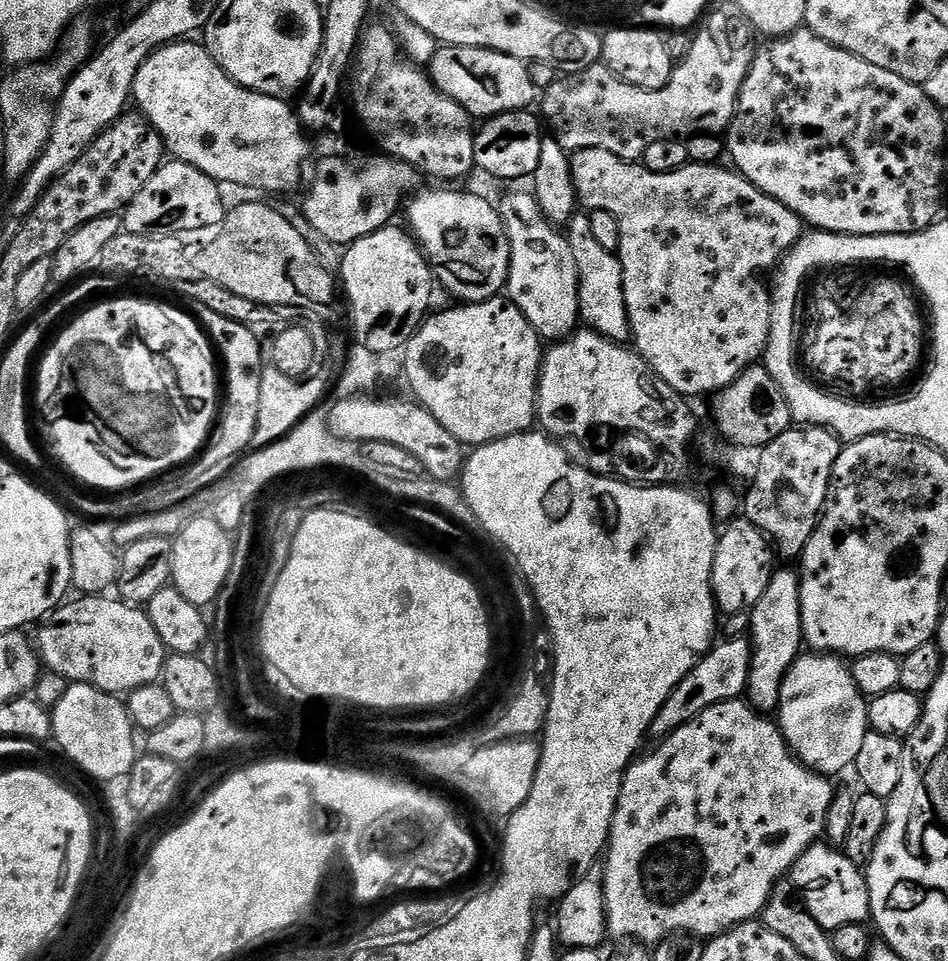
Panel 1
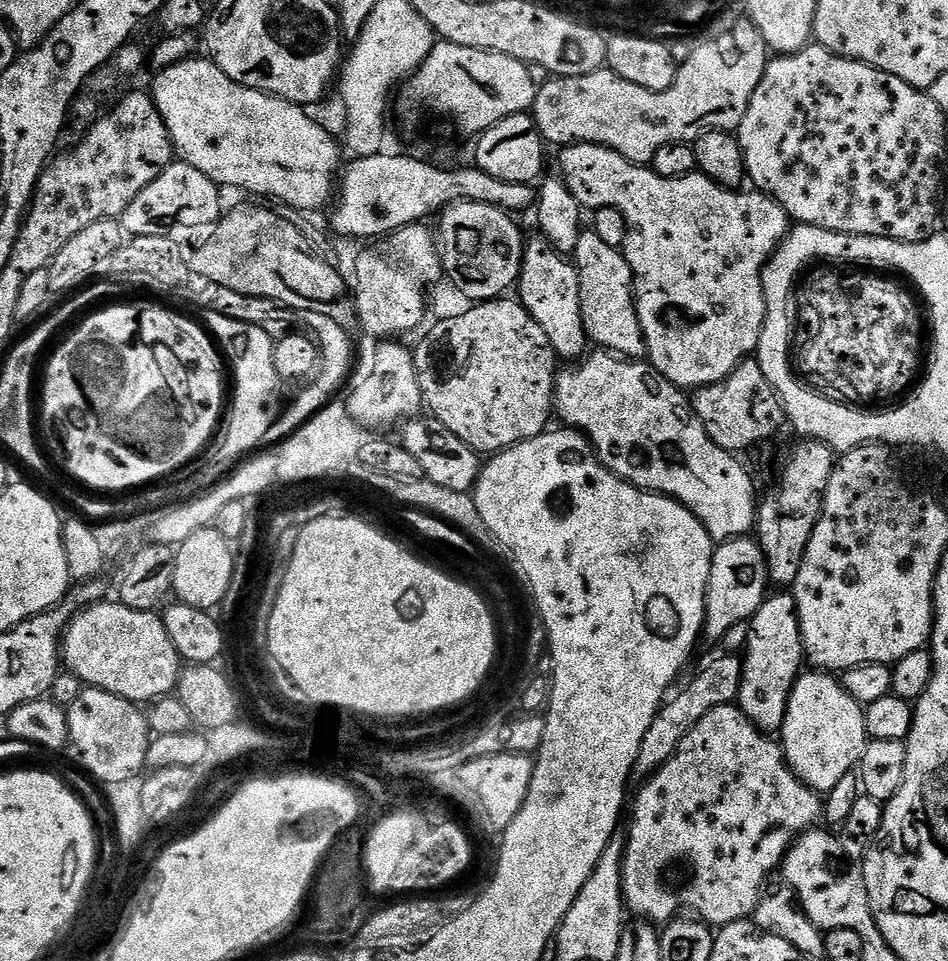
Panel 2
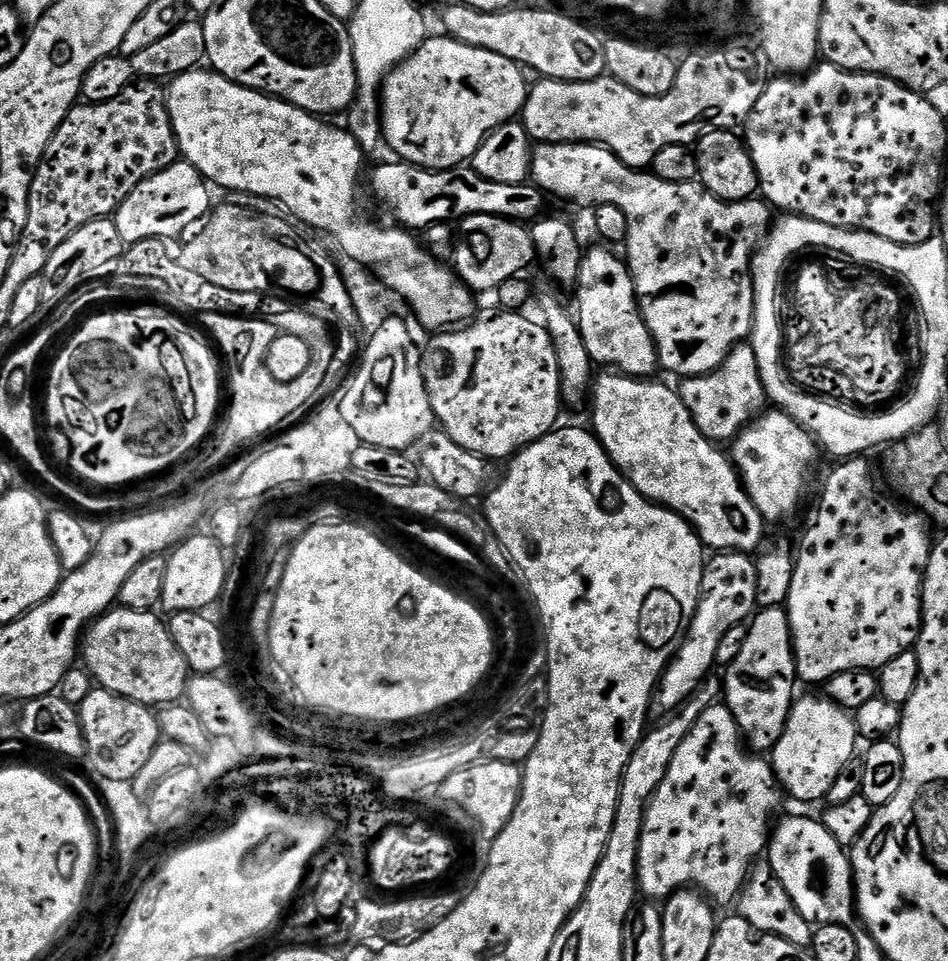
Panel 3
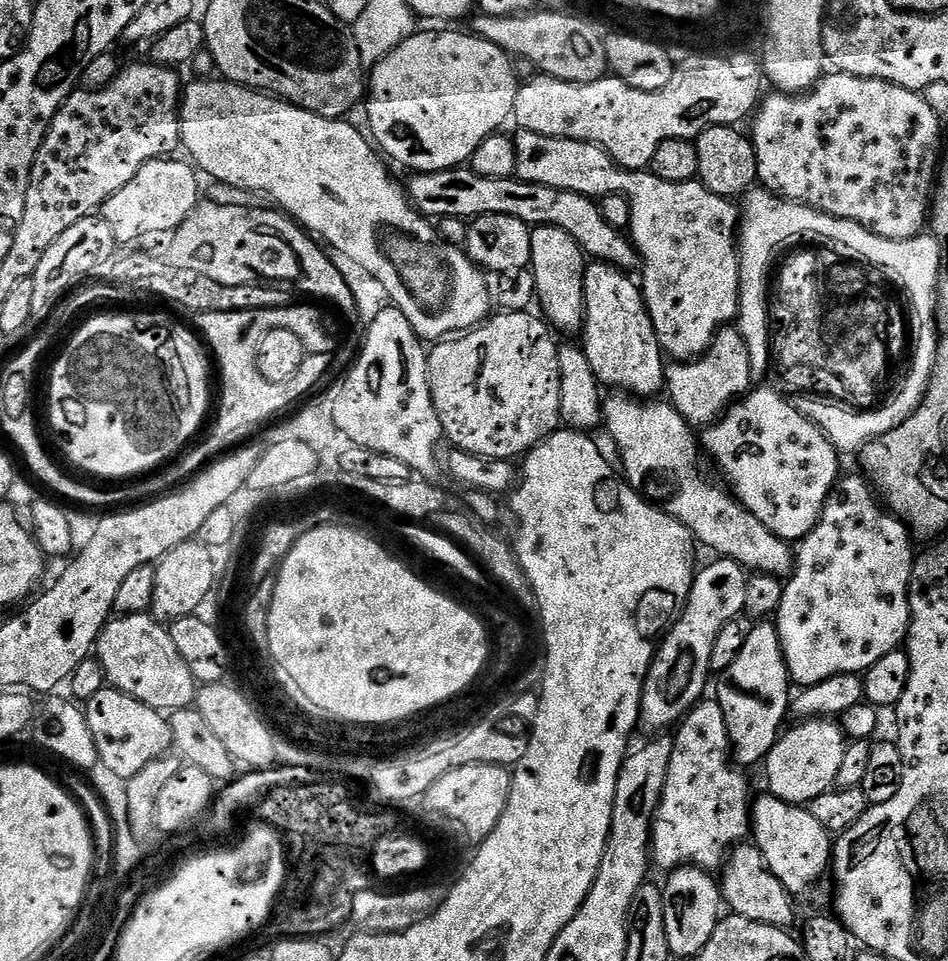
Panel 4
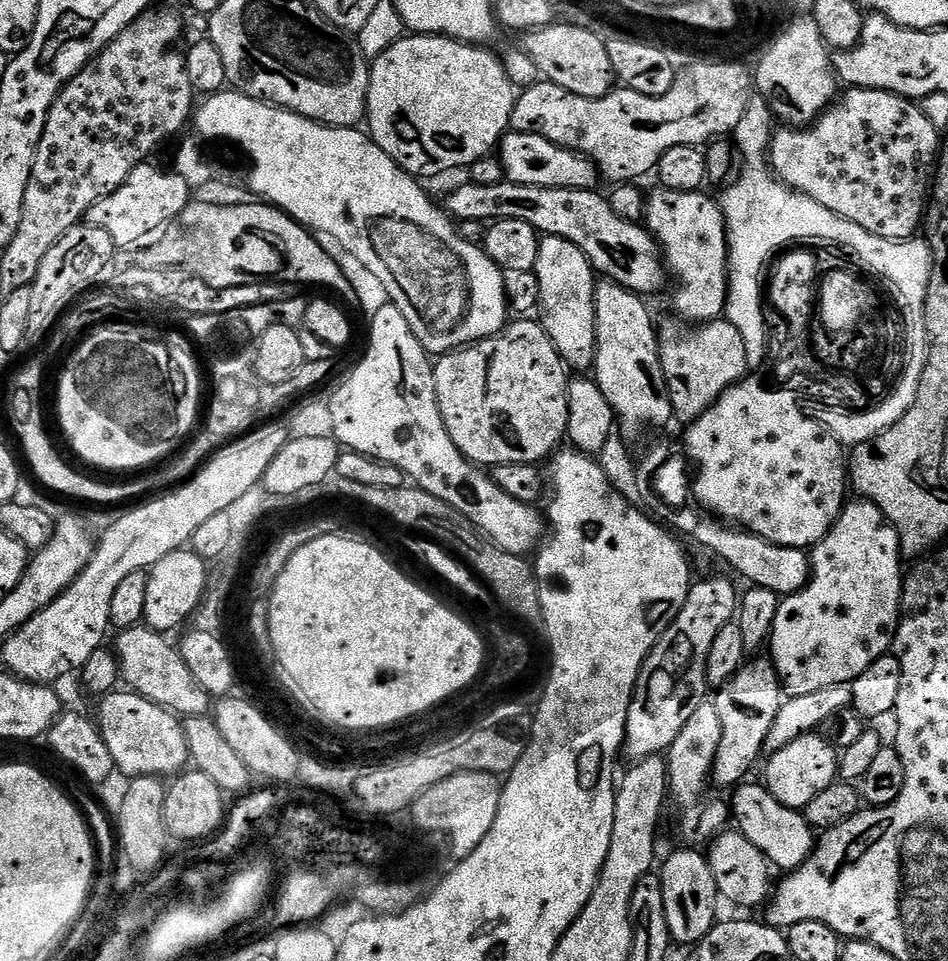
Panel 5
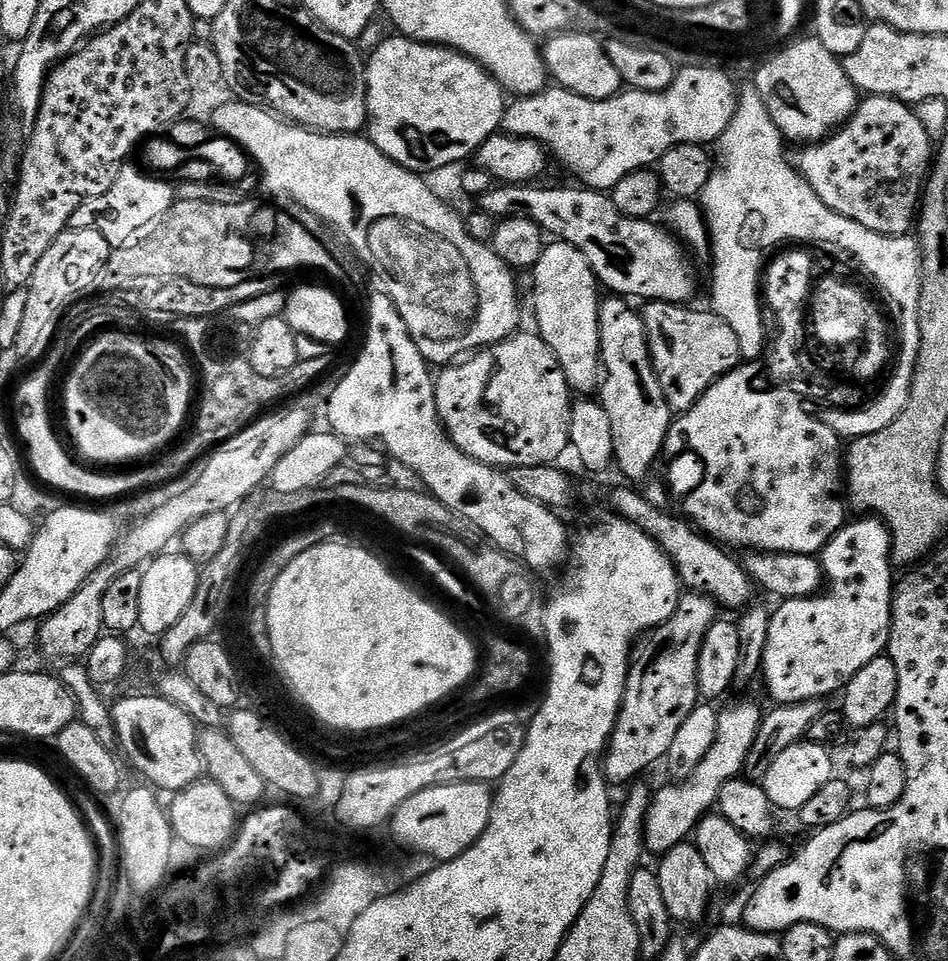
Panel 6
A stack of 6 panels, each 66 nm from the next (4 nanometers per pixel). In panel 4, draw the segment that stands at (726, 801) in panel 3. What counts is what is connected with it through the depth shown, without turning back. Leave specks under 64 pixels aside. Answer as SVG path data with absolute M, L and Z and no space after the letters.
M705 698L684 717L675 729L674 754L670 754L670 770L666 774L666 786L662 790L656 820L652 823L652 847L650 860L665 870L692 865L707 870L723 869L733 848L741 843L751 831L752 793L732 758L732 743L728 737L726 718L722 706L715 699Z

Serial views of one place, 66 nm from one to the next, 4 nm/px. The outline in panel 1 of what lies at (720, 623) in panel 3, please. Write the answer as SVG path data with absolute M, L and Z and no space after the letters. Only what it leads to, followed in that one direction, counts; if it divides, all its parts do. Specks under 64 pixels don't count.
M746 518L733 519L725 528L728 529L719 533L714 550L712 592L721 613L744 614L754 607L762 594L766 594L766 586L770 586L774 549L764 532Z

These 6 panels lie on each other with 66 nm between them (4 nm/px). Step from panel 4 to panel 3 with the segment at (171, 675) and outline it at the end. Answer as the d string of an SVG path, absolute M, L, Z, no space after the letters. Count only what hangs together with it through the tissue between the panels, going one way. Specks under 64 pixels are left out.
M116 606L93 620L82 636L82 664L92 675L93 681L108 692L139 704L147 704L153 710L183 701L190 679L190 669L186 658L182 658L182 650L174 646L174 638L168 632L167 623L156 615L155 611L139 612Z

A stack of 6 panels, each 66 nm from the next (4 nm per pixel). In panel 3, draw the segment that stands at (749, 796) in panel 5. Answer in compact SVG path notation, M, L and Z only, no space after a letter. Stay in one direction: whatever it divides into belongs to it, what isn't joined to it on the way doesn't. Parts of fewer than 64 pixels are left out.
M788 816L785 820L777 819L774 827L770 832L770 839L766 849L766 863L772 867L774 874L778 878L778 882L782 882L782 886L786 886L786 894L790 894L790 898L794 902L794 906L798 910L798 914L802 918L806 918L806 922L810 922L813 926L822 924L846 924L851 925L854 917L857 915L856 910L856 886L852 879L852 862L849 853L846 851L845 845L838 842L838 838L834 838L834 834L830 834L830 830L826 830L826 826L819 819L811 820L808 816Z

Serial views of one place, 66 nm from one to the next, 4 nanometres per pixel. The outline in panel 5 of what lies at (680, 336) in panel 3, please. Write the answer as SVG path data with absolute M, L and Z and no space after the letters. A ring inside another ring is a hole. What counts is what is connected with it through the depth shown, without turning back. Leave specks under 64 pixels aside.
M507 131L498 145L498 159L504 168L507 183L543 188L591 188L597 187L596 163L582 152L571 152L533 132ZM661 187L659 191L647 197L642 220L660 246L667 275L676 279L676 289L672 292L672 308L676 312L673 313L693 325L719 320L728 307L728 235L719 203L713 197L711 200L704 190L675 192Z

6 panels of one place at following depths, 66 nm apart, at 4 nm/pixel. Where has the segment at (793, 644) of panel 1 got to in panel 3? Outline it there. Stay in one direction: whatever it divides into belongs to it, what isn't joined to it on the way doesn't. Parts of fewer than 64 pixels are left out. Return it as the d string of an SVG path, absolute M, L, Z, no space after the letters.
M783 607L759 609L751 617L747 629L746 642L742 642L738 658L723 669L722 700L730 714L734 714L734 722L738 722L743 743L753 753L768 754L778 738L782 738L782 730L786 730L788 715L797 695L792 631L788 613Z

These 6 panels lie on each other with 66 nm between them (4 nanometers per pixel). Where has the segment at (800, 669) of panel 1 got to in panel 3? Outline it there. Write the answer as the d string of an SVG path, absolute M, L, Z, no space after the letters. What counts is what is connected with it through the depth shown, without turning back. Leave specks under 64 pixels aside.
M820 694L802 696L793 703L786 730L782 730L782 738L772 747L770 763L776 783L785 793L788 791L804 804L812 804L835 786L836 779L851 762L856 752L858 729L853 713L838 706L835 700Z

